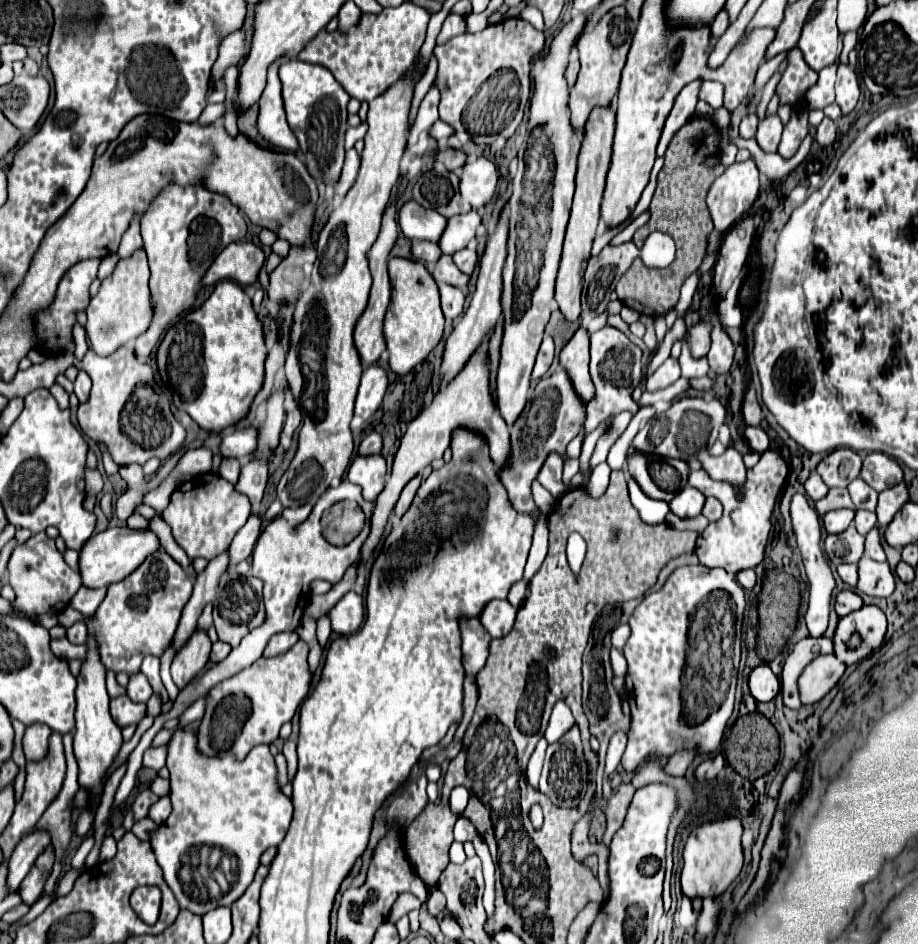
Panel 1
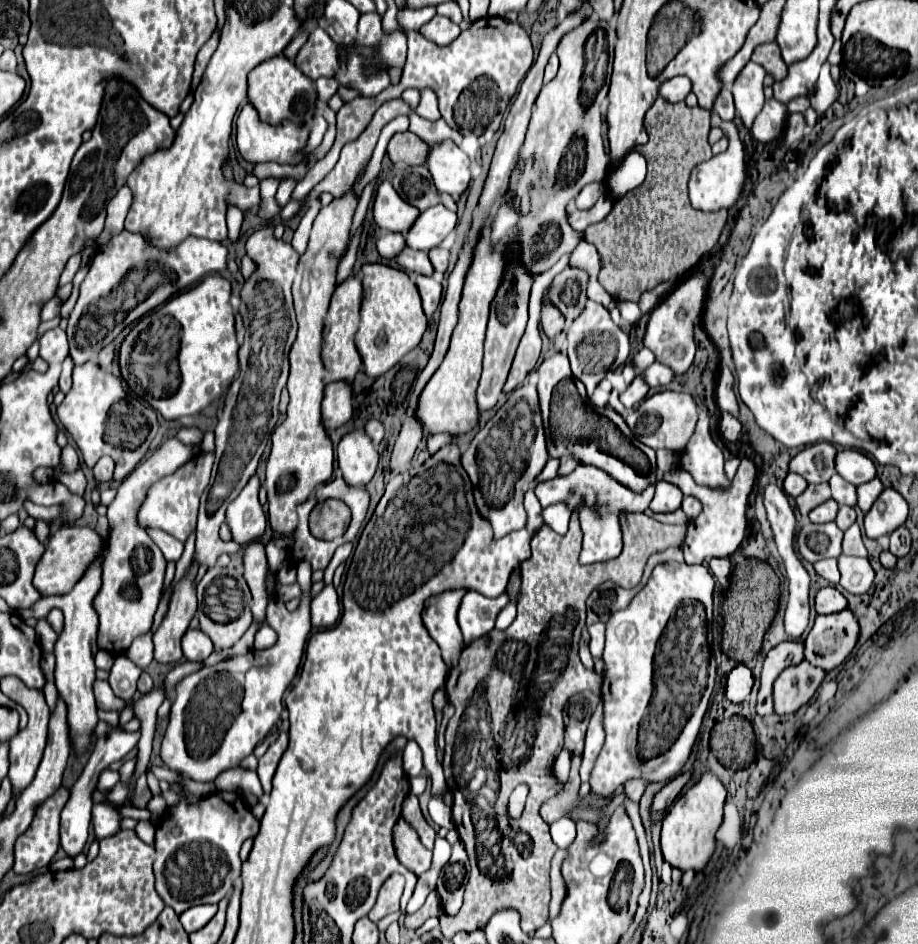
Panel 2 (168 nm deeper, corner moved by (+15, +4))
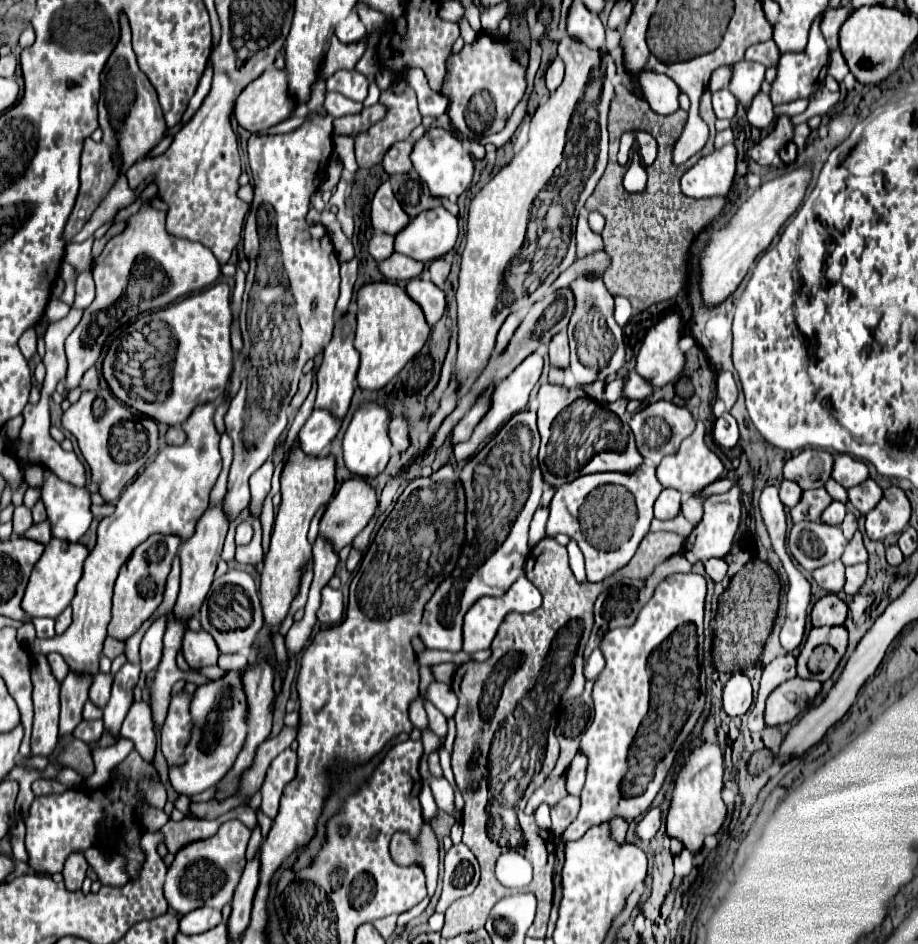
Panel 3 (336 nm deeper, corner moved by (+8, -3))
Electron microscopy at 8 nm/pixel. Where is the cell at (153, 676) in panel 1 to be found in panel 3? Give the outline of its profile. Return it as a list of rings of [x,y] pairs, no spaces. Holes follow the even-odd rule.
[[[168,614],[158,616],[152,626],[146,630],[142,644],[140,644],[140,658],[142,658],[142,672],[150,672],[160,664],[162,656],[162,638],[164,638],[164,624],[168,624]]]

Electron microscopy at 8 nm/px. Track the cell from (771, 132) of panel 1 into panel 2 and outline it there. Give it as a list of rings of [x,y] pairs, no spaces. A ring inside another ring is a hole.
[[[749,61],[733,83],[735,109],[747,129],[751,129],[753,117],[757,117],[757,113],[761,111],[761,105],[765,103],[763,77],[765,77],[765,69],[761,65]]]

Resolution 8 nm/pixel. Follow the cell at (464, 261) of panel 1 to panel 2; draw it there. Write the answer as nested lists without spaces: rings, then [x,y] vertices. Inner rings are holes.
[[[435,247],[435,249],[429,251],[429,259],[431,259],[431,263],[433,263],[435,275],[437,275],[437,277],[445,275],[447,263],[449,263],[449,251],[445,251],[445,249],[441,249],[441,247]]]

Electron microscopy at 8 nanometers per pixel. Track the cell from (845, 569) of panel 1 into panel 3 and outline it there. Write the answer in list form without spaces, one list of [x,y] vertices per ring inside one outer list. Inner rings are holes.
[[[836,560],[828,566],[814,570],[812,576],[828,592],[840,592],[844,588],[844,564],[842,564],[842,560]]]

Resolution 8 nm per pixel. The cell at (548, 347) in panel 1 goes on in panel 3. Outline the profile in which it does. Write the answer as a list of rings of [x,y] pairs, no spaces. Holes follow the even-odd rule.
[[[532,352],[528,358],[524,358],[524,362],[520,366],[516,366],[516,370],[504,378],[496,388],[494,388],[494,394],[492,394],[492,406],[490,410],[486,412],[486,416],[482,418],[482,422],[474,428],[474,434],[470,440],[466,442],[460,442],[453,447],[453,455],[456,456],[456,460],[466,460],[470,456],[474,456],[480,448],[482,442],[486,442],[490,438],[490,434],[494,434],[500,426],[504,426],[516,412],[524,410],[524,406],[528,404],[528,396],[530,396],[530,390],[534,388],[534,384],[538,382],[540,374],[542,374],[542,366],[544,366],[544,356],[538,354],[538,352]]]

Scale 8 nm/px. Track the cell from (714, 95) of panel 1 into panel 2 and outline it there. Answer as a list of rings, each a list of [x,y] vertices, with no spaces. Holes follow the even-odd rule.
[[[671,77],[659,85],[659,95],[669,103],[683,101],[689,91],[691,91],[691,81],[687,77]]]

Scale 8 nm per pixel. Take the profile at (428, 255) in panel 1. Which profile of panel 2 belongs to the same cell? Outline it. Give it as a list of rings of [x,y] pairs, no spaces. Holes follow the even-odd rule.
[[[383,233],[375,245],[377,245],[377,251],[381,257],[393,259],[405,247],[405,239],[401,233]]]

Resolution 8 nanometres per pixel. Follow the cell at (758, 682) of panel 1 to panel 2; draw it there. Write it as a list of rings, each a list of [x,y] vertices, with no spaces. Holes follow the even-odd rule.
[[[737,665],[729,671],[725,681],[725,697],[731,703],[743,703],[753,687],[753,675],[745,665]]]

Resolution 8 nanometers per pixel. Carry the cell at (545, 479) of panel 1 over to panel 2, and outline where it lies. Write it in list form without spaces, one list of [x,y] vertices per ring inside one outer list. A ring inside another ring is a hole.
[[[579,465],[568,475],[555,477],[555,479],[549,479],[549,481],[537,485],[535,495],[541,501],[543,509],[549,505],[555,505],[555,503],[565,503],[571,511],[577,509],[581,531],[583,531],[583,551],[579,555],[579,561],[581,561],[581,565],[591,565],[591,563],[615,559],[621,553],[621,549],[623,549],[621,525],[619,525],[621,513],[637,513],[637,511],[643,513],[649,507],[655,485],[663,479],[663,475],[665,475],[665,469],[657,467],[655,483],[651,483],[645,491],[635,493],[629,487],[615,481],[605,471],[591,467],[591,465]],[[601,511],[607,511],[607,513],[601,513]]]

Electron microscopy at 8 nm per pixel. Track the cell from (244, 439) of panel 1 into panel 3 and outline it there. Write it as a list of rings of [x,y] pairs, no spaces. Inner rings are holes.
[[[172,426],[172,428],[168,430],[168,434],[166,434],[166,440],[168,440],[168,444],[180,446],[180,444],[184,444],[186,434],[184,434],[184,430],[182,430],[180,426]]]

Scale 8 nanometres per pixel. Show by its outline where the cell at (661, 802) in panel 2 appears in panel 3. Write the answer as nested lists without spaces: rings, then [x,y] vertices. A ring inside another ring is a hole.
[[[656,806],[656,808],[650,808],[650,810],[646,812],[646,816],[642,818],[642,822],[638,824],[638,828],[636,828],[638,838],[640,838],[640,840],[650,840],[650,838],[658,832],[660,822],[662,822],[662,810],[660,810],[658,806]]]

